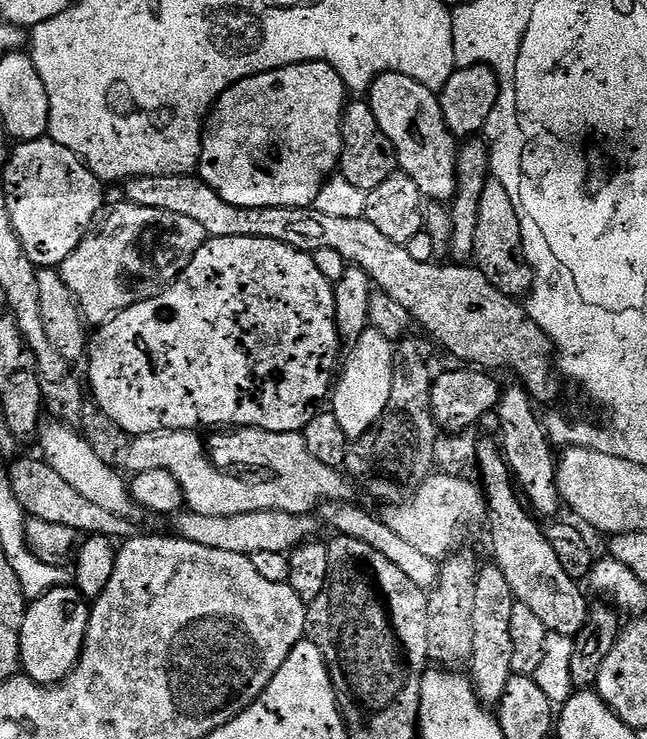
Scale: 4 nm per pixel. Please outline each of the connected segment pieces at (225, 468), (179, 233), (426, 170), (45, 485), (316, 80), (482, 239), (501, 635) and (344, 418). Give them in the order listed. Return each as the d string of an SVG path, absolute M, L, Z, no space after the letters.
M191 428L173 432L162 430L129 439L122 453L123 460L132 474L146 470L166 470L172 474L180 487L183 503L203 516L233 516L251 512L285 512L306 516L315 513L327 501L348 502L353 499L353 485L349 477L343 471L322 466L322 462L306 450L306 442L300 432L267 432L261 428L216 430L211 434Z
M119 203L101 208L74 254L58 269L81 316L92 326L109 324L122 310L157 296L184 273L194 254L209 239L201 224L182 214Z
M387 72L373 82L366 93L366 103L374 110L382 134L396 151L399 171L414 178L414 186L429 201L451 201L456 195L457 137L452 135L443 120L440 98L422 82L406 78L406 74Z
M16 458L11 461L8 471L8 481L12 484L14 498L24 507L25 513L34 518L43 518L46 522L58 522L62 526L70 526L78 534L88 536L106 536L116 542L132 539L137 535L136 520L110 514L110 510L102 510L95 502L90 502L84 495L78 494L58 470L54 470L42 458L36 460L22 460Z
M306 62L305 64L295 64L286 66L278 70L269 72L259 72L253 76L246 76L237 79L234 86L230 86L216 99L212 105L211 112L206 117L206 127L204 130L204 141L200 151L200 167L198 175L201 180L205 180L213 190L226 202L234 206L294 206L295 208L311 208L318 197L318 192L322 190L330 176L337 171L340 162L340 152L344 149L344 143L340 138L340 119L346 107L346 89L342 78L329 64L322 62Z
M495 178L486 182L482 198L478 198L478 214L474 226L474 250L472 260L475 268L502 294L513 298L527 297L532 291L532 267L524 256L522 234L518 226L518 214L514 214L514 202L506 194L506 186Z
M495 566L481 567L477 571L474 591L474 648L470 661L470 679L472 689L481 704L496 706L499 705L502 694L506 692L506 682L510 682L514 675L514 642L510 642L510 610L514 610L517 601L510 590L510 582L506 582L506 574L502 574L502 570Z
M370 326L358 338L356 344L347 349L338 372L338 379L330 392L330 411L338 418L342 430L349 441L358 439L378 418L382 418L382 410L386 410L386 402L390 402L390 386L394 382L394 374L398 371L396 352L393 341L387 340L378 330Z

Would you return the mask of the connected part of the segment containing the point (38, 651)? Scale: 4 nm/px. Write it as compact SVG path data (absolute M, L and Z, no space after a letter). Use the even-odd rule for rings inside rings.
M75 586L51 588L47 594L27 605L20 635L20 663L23 675L36 684L59 684L73 670L88 629L90 604Z

